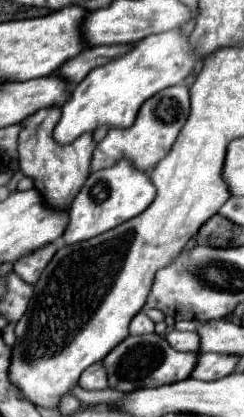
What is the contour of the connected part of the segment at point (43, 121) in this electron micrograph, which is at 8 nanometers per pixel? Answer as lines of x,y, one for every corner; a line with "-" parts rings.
52,106
46,110
38,110
28,120
24,120
24,130
20,134
20,170
24,176
34,180
34,188
42,194
46,206
54,210
70,210
72,200
84,186
88,174
90,174
90,160
94,152
92,134
82,134
82,138
74,140
72,144
58,144
52,138
52,130
56,126
56,120
60,118
60,106

